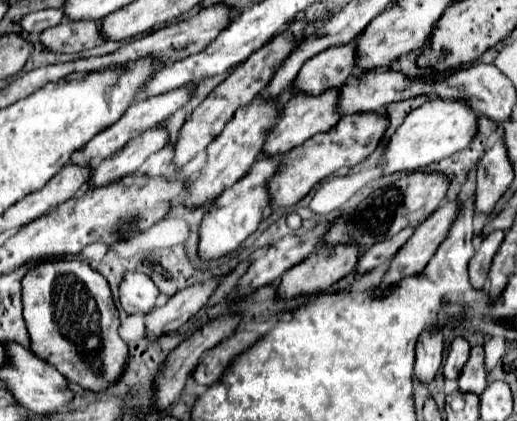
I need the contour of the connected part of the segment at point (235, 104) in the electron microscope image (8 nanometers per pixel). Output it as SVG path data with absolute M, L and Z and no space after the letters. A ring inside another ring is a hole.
M293 21L291 27L289 27L283 35L275 37L271 43L263 45L263 47L261 47L257 53L253 53L247 61L243 61L239 67L235 67L235 69L229 73L229 77L227 77L221 85L217 85L217 87L207 95L207 99L191 113L191 117L189 117L189 119L185 121L185 125L181 127L179 137L177 137L177 143L175 143L175 155L173 155L173 159L171 159L171 165L173 165L175 169L181 169L181 167L187 165L197 153L205 151L205 147L223 131L225 123L235 115L235 111L237 111L239 107L249 105L249 103L257 97L257 93L261 93L261 91L265 89L265 85L269 83L269 79L273 77L273 73L277 71L277 67L279 67L279 65L285 61L285 57L293 51L293 37L291 37L291 33L293 33L293 35L303 35L303 33L305 33L305 23Z

